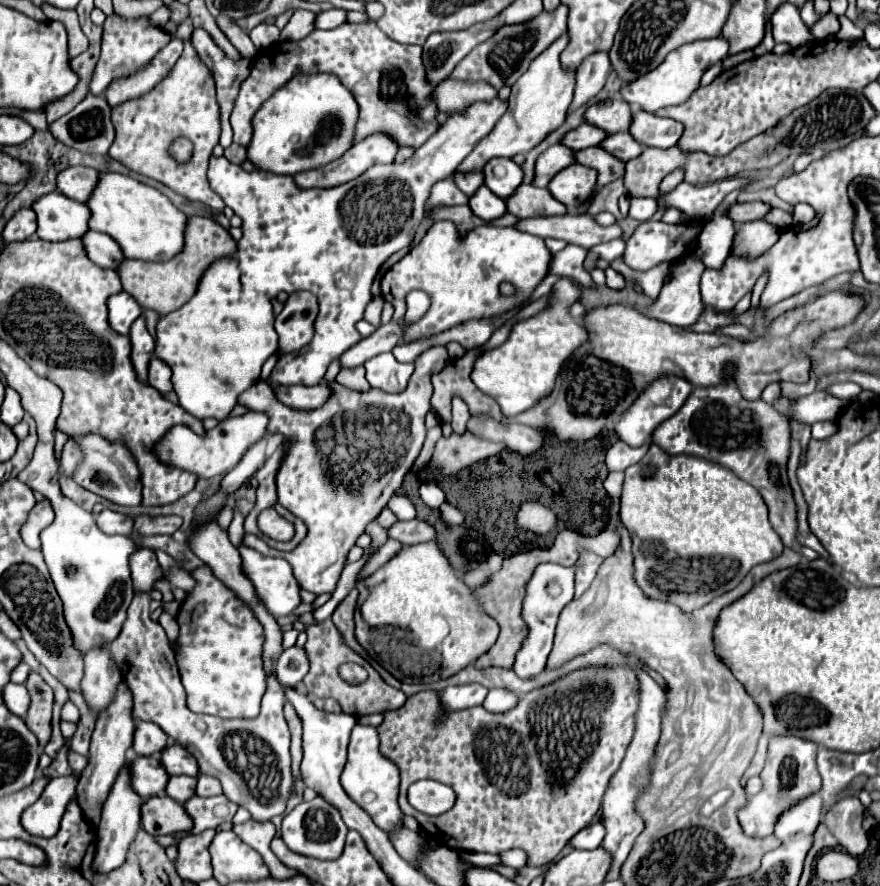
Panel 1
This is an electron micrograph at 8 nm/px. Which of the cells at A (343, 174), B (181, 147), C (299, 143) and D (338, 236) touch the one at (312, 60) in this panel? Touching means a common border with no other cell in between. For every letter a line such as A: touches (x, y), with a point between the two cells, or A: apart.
A: touches (381, 132)
B: apart
C: touches (309, 73)
D: touches (428, 138)

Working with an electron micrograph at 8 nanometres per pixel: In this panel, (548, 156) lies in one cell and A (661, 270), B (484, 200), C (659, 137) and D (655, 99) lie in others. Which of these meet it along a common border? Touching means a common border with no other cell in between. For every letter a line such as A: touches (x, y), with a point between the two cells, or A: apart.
A: apart
B: apart
C: apart
D: apart

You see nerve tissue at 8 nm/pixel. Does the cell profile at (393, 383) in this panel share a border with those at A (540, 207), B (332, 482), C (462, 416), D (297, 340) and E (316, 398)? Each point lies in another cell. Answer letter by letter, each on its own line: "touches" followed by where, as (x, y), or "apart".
A: apart
B: touches (400, 390)
C: apart
D: apart
E: apart

